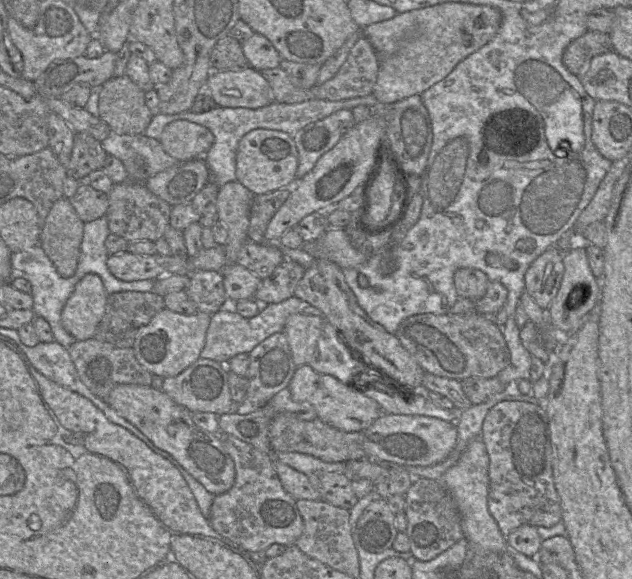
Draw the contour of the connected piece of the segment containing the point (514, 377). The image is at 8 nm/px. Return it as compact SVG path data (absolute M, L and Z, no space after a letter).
M507 318L502 334L510 352L510 363L497 375L504 385L530 377L532 355L523 346L519 332L515 318Z

